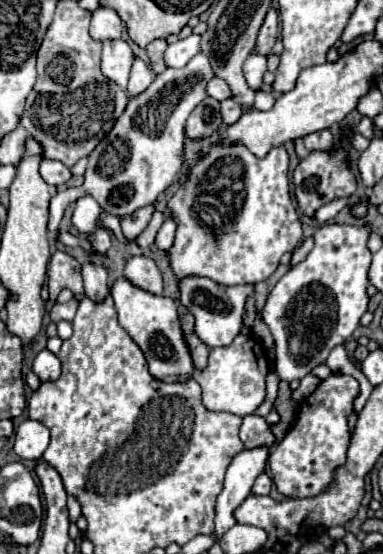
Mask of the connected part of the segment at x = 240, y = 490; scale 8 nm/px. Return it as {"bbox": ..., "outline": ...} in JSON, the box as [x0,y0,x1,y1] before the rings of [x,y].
{"bbox":[214,446,270,538],"outline":[[[256,446],[256,448],[244,448],[238,452],[226,472],[224,490],[218,496],[216,502],[216,530],[214,534],[220,538],[228,528],[236,524],[234,510],[250,496],[250,488],[254,480],[264,472],[266,460],[268,460],[270,446]]]}

